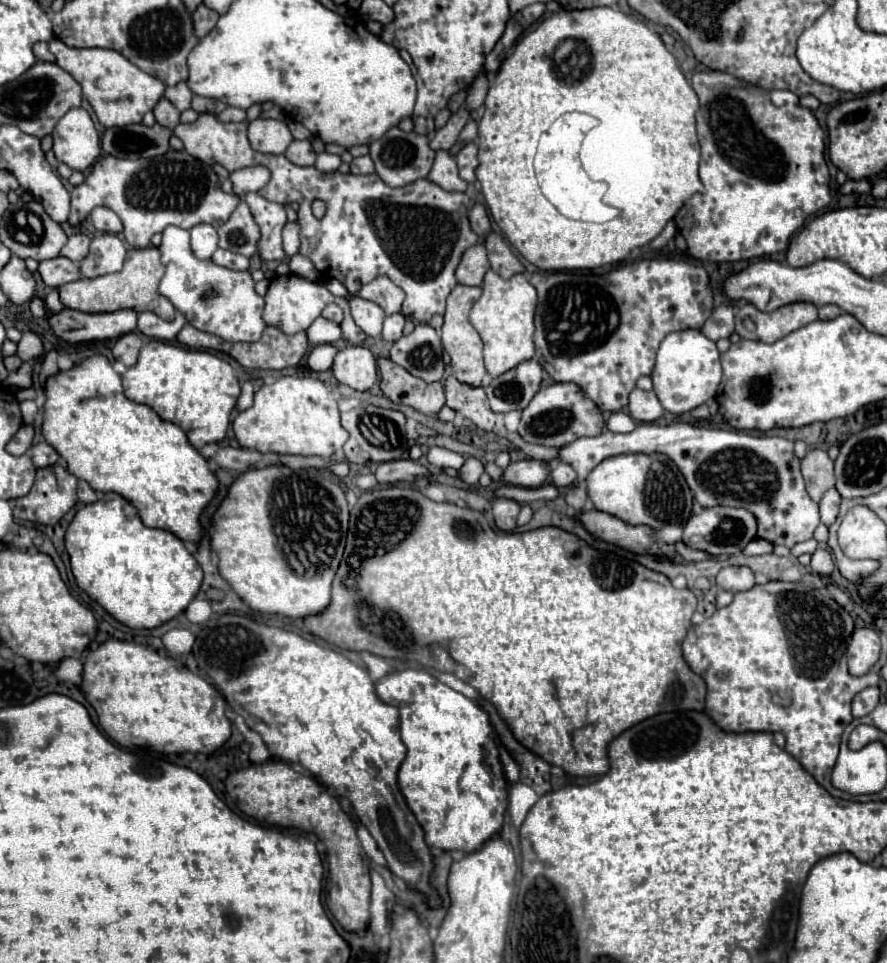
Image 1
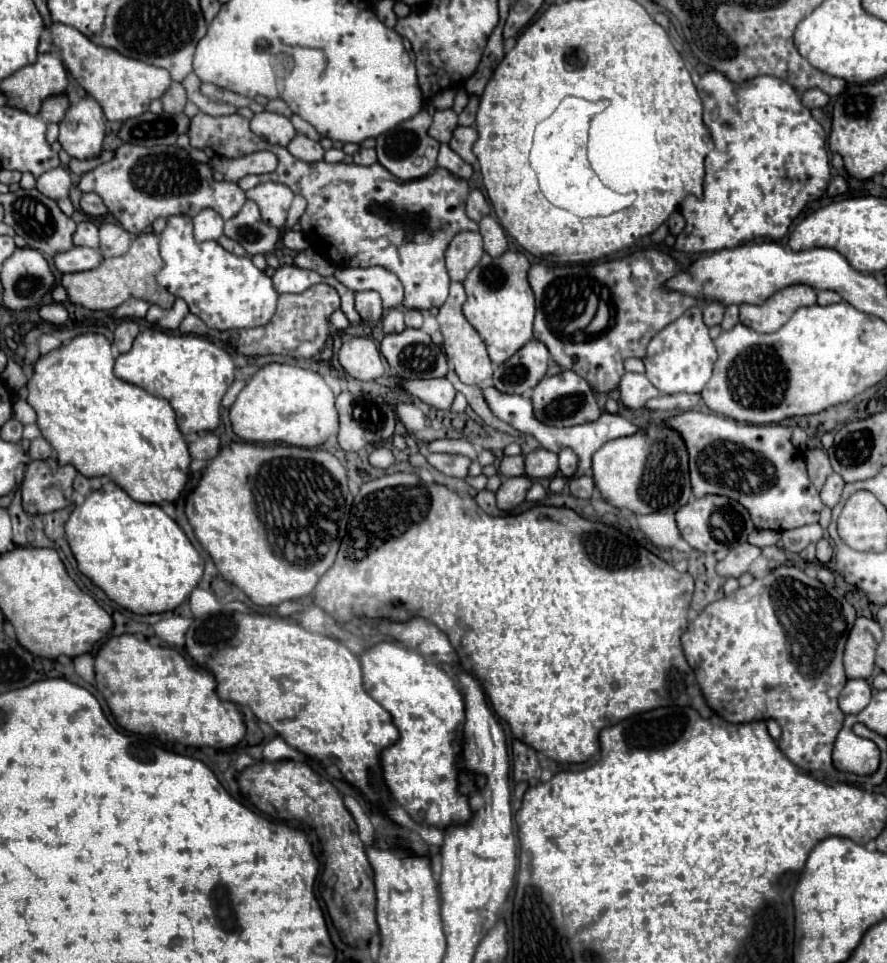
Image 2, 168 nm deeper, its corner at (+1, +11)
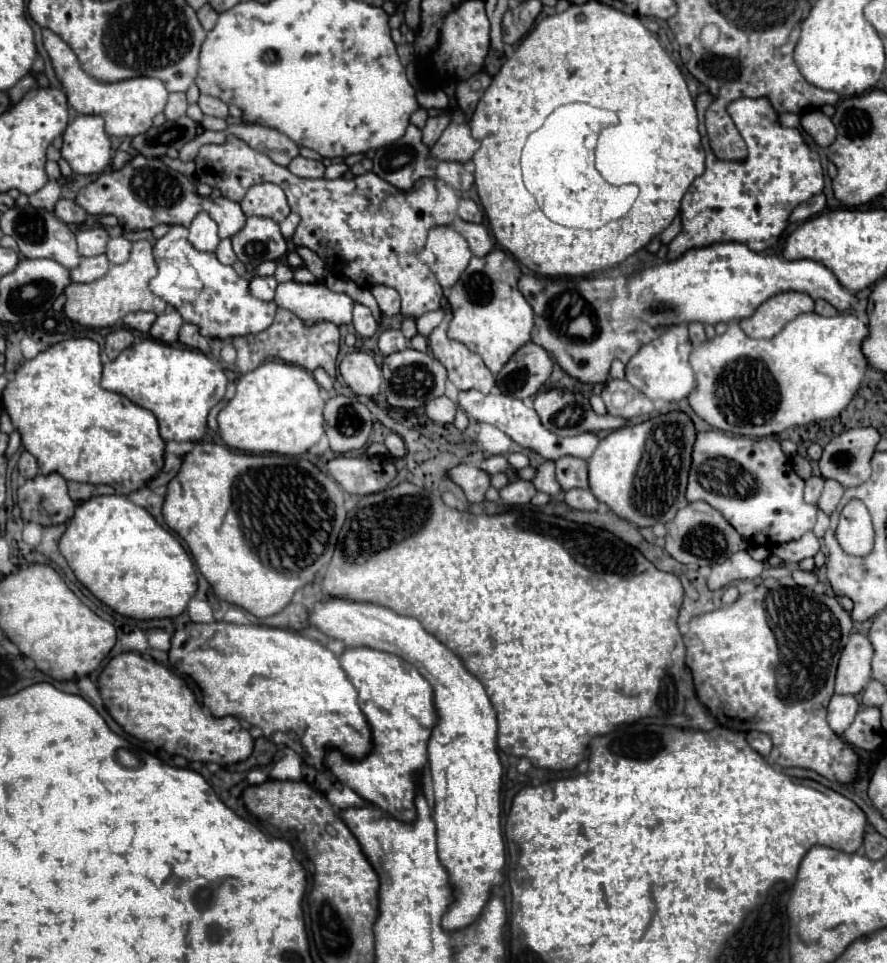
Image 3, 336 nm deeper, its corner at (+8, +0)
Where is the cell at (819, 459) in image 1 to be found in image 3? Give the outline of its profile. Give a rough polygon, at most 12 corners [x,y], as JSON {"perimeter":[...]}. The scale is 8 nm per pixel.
{"perimeter":[[822,477],[806,479],[804,499],[816,505],[822,493]]}

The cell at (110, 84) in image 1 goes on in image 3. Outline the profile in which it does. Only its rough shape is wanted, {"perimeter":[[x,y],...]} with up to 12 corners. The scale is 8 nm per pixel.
{"perimeter":[[56,33],[44,49],[68,103],[112,137],[138,135],[164,111],[160,79],[98,81]]}

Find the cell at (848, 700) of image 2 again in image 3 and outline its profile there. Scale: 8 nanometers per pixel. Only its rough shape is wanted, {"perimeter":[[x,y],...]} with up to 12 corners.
{"perimeter":[[834,695],[828,723],[842,735],[858,713],[854,695]]}

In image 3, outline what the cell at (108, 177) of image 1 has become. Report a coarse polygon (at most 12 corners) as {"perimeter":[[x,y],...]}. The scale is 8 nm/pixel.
{"perimeter":[[132,157],[78,191],[90,215],[124,231],[188,227],[200,211],[220,239],[246,215],[226,197],[198,195],[160,159]]}

